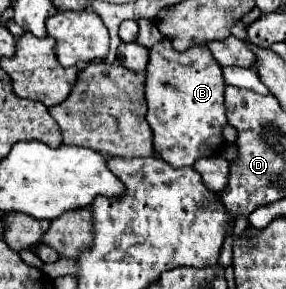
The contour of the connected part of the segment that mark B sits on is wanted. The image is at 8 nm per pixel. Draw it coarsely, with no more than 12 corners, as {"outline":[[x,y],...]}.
{"outline":[[208,47],[150,49],[146,121],[172,167],[220,155],[226,83]]}

